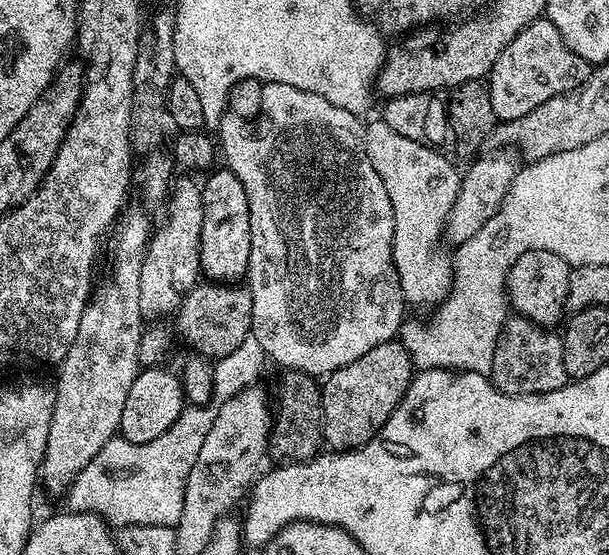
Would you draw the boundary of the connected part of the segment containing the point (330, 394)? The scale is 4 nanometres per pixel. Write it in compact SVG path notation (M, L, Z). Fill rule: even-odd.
M400 340L379 343L367 355L328 374L321 385L321 436L333 451L358 449L391 419L415 376L415 366Z

